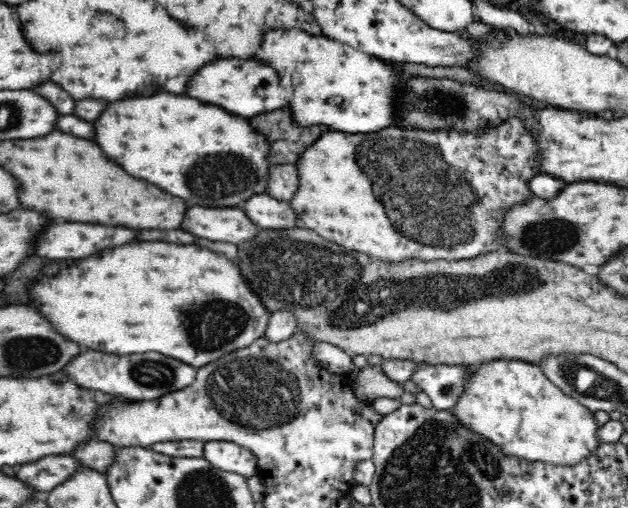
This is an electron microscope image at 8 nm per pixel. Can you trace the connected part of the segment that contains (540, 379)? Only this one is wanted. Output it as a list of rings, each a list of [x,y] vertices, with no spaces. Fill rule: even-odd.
[[[495,360],[475,368],[475,376],[451,412],[471,432],[491,440],[507,456],[523,458],[531,464],[577,466],[591,458],[603,444],[599,440],[601,424],[595,420],[595,412],[577,402],[577,398],[563,394],[535,364]]]

